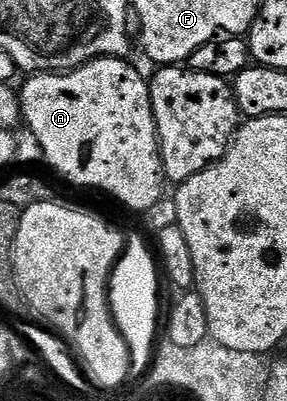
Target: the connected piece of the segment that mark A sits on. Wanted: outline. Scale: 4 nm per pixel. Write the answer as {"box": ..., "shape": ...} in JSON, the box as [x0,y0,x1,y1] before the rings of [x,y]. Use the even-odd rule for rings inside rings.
{"box":[20,57,162,211],"shape":[[[107,57],[104,59],[94,59],[91,63],[85,63],[75,71],[63,71],[61,73],[34,73],[23,87],[20,87],[20,102],[22,104],[22,117],[25,126],[30,126],[30,131],[34,134],[34,139],[38,142],[38,147],[42,150],[42,155],[67,179],[70,183],[75,183],[78,187],[95,187],[98,191],[103,191],[106,195],[111,195],[118,203],[123,203],[130,211],[150,211],[158,203],[158,198],[162,195],[162,152],[158,146],[158,127],[154,124],[154,110],[150,100],[150,84],[134,67],[126,64],[127,60],[122,57]]]}

